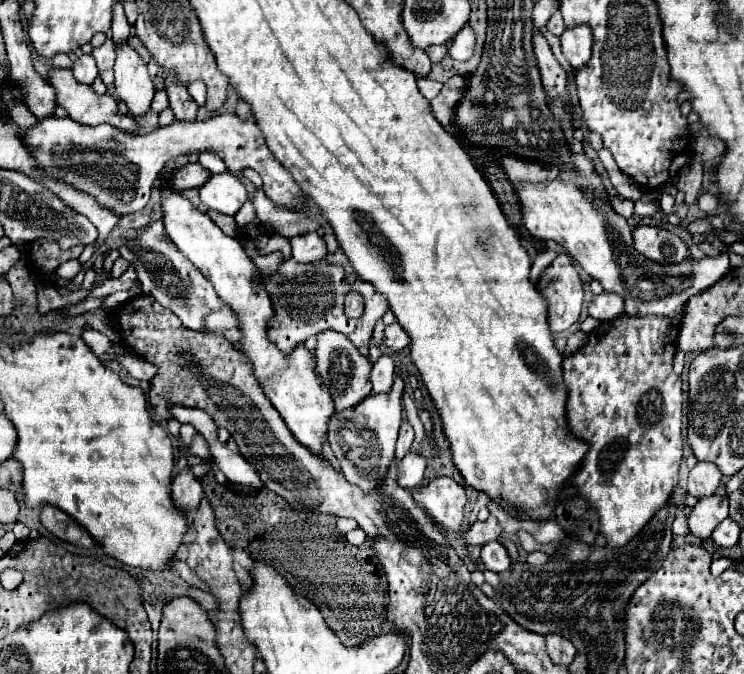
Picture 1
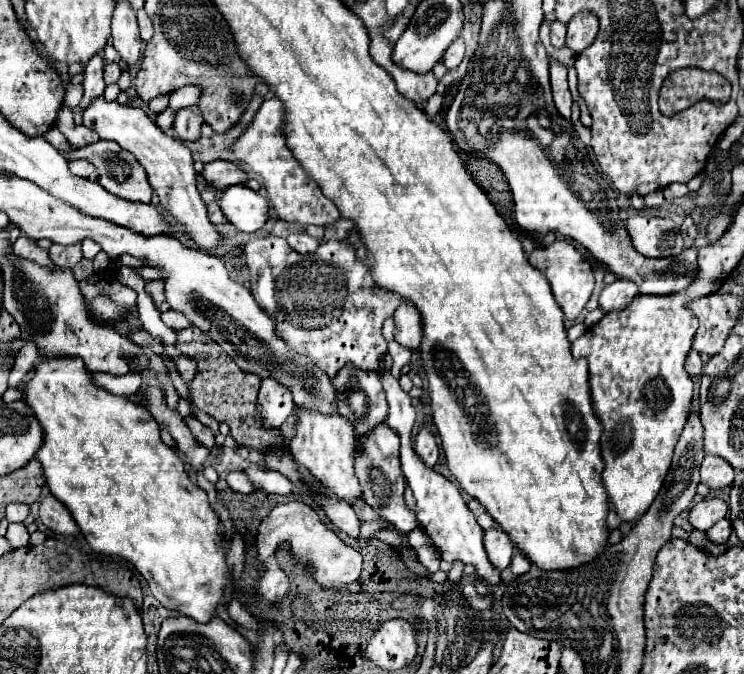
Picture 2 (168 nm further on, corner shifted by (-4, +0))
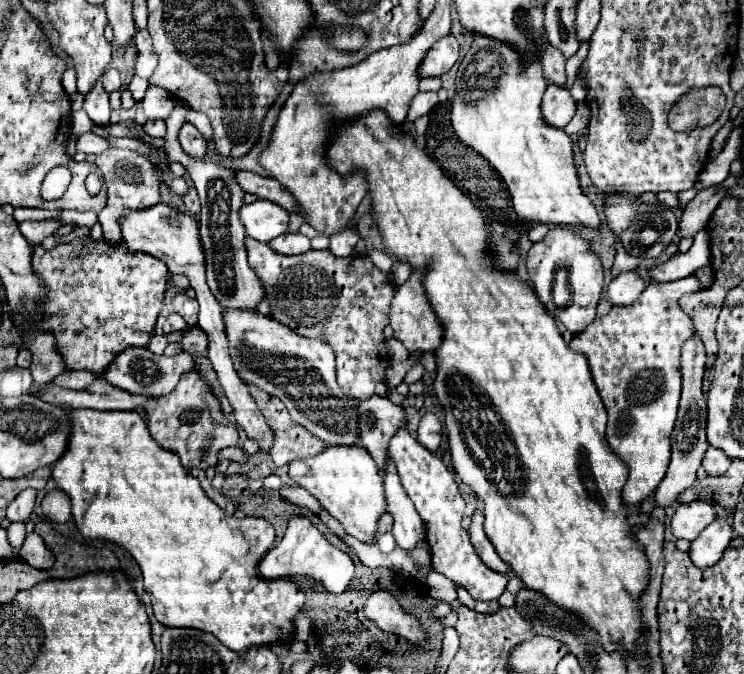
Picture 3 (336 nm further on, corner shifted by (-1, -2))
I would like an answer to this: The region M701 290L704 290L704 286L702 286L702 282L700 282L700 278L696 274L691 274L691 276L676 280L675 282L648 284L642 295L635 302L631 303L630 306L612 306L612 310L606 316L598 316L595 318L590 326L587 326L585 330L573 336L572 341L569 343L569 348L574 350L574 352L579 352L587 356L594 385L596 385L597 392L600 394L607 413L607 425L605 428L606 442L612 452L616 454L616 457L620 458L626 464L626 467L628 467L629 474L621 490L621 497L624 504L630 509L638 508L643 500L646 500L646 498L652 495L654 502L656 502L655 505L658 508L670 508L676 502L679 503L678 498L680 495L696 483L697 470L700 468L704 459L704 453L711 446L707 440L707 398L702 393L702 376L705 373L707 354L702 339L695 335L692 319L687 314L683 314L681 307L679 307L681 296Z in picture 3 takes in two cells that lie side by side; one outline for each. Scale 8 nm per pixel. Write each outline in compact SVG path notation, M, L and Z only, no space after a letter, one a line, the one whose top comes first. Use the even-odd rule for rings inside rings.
M691 274L691 276L676 280L675 282L648 284L642 295L640 295L635 302L631 303L630 306L612 306L612 310L610 310L606 316L598 316L595 318L590 326L587 326L585 330L573 336L572 341L569 343L569 348L574 350L574 352L579 352L587 356L594 385L596 385L597 392L600 394L600 398L602 399L603 406L607 413L607 425L605 428L606 442L612 452L616 454L616 457L620 458L620 460L626 464L626 467L628 467L629 474L621 490L621 497L624 504L630 509L638 508L643 500L654 495L655 490L658 489L660 482L664 479L667 467L669 466L671 457L670 435L674 430L674 425L677 420L683 383L681 372L682 346L690 340L691 336L695 335L692 319L690 319L687 314L682 313L681 307L679 307L679 301L681 296L701 290L704 290L704 286L702 286L702 282L700 282L700 278L698 278L696 274Z
M693 335L690 337L683 346L681 353L681 372L682 372L682 390L679 403L679 409L677 412L677 420L674 425L674 430L670 435L670 445L671 445L671 457L669 466L667 467L666 475L664 479L660 482L658 489L655 490L653 498L655 505L658 508L670 508L674 506L676 502L679 503L678 498L683 494L684 491L689 490L691 486L697 481L697 470L700 468L702 460L704 459L704 453L709 446L711 446L707 440L707 398L703 396L703 382L702 376L705 373L705 365L707 361L707 354L704 349L704 344L700 337Z

